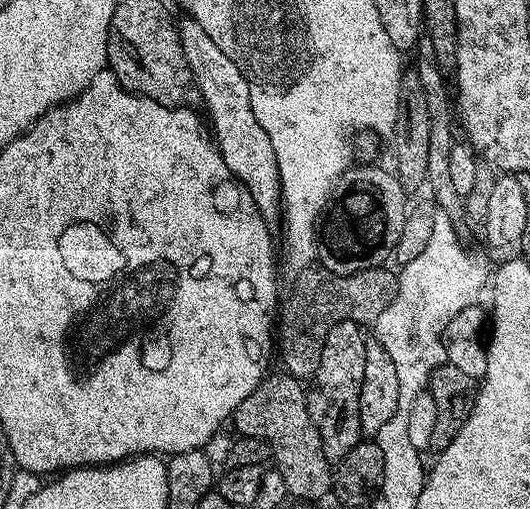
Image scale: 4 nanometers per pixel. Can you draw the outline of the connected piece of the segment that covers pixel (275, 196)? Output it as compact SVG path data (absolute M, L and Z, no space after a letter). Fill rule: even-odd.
M182 17L177 24L184 57L188 57L194 86L200 103L202 99L206 106L204 115L212 128L218 151L224 157L224 165L228 165L230 172L246 186L248 193L252 193L252 201L256 201L256 209L260 209L262 216L267 221L277 220L282 214L282 182L276 149L272 147L268 133L264 133L264 125L260 125L256 113L252 111L252 93L244 73L194 19Z

